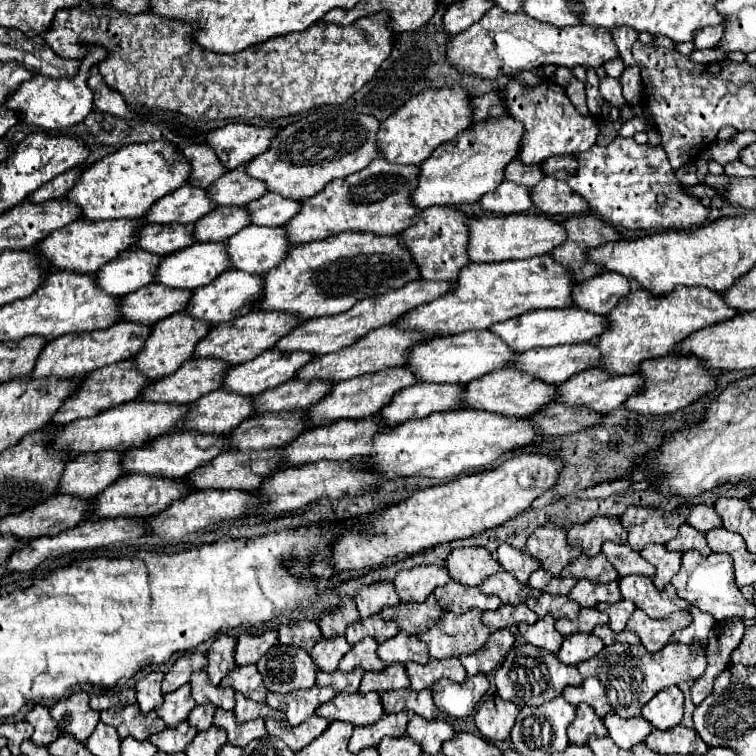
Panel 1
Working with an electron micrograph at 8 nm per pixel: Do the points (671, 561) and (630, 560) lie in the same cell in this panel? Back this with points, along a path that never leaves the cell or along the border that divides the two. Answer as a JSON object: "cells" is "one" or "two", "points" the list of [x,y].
{"cells":"two","points":[[641,553],[641,556],[656,568],[655,575],[652,577]]}

